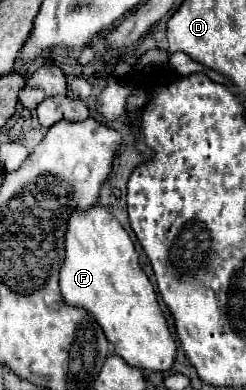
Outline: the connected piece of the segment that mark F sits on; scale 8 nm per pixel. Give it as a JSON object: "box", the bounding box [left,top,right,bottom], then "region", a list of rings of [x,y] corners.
{"box":[59,203,177,371],"region":[[[97,203],[89,209],[75,209],[71,213],[65,235],[65,263],[59,273],[61,273],[59,287],[63,301],[73,307],[85,307],[85,311],[89,311],[95,317],[95,321],[101,325],[107,341],[117,345],[115,351],[119,357],[123,357],[131,367],[169,371],[169,367],[175,361],[175,351],[177,351],[175,341],[167,329],[167,321],[157,303],[155,289],[149,283],[147,275],[141,271],[133,241],[109,207]]]}

